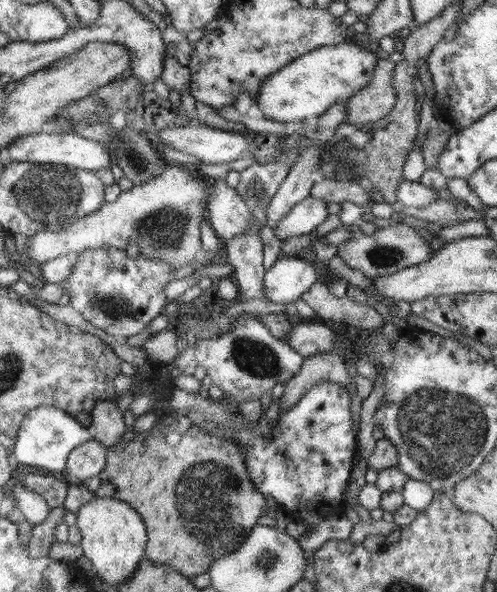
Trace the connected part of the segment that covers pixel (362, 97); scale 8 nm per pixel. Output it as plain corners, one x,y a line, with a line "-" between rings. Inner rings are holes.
391,59
377,60
371,82
357,94
345,101
347,123
367,125
385,118
397,102
393,88
393,69
396,63

